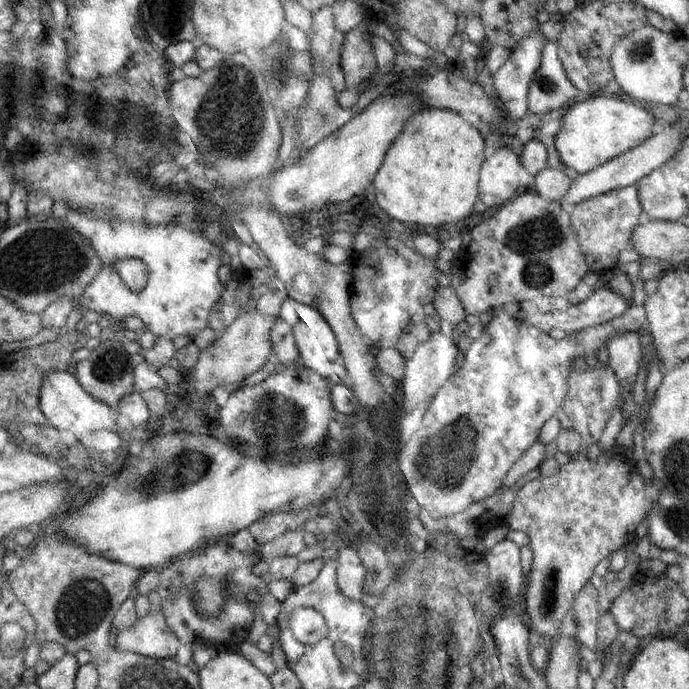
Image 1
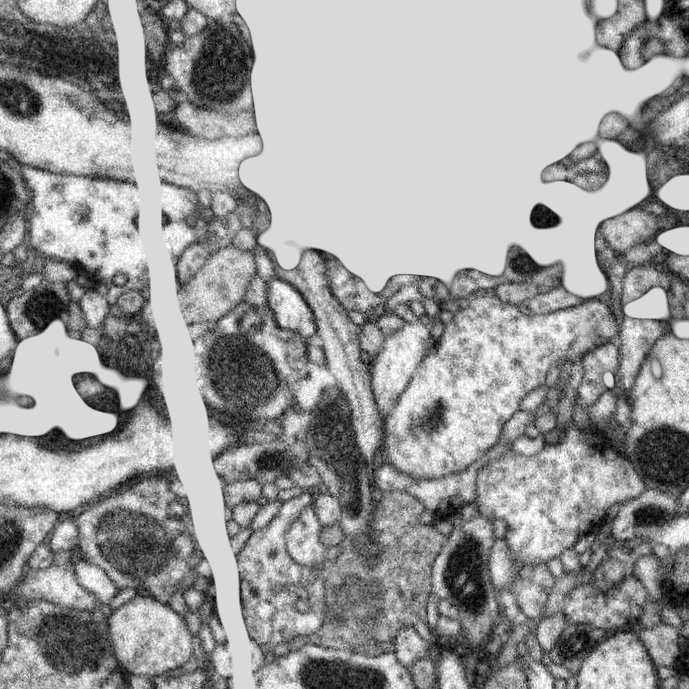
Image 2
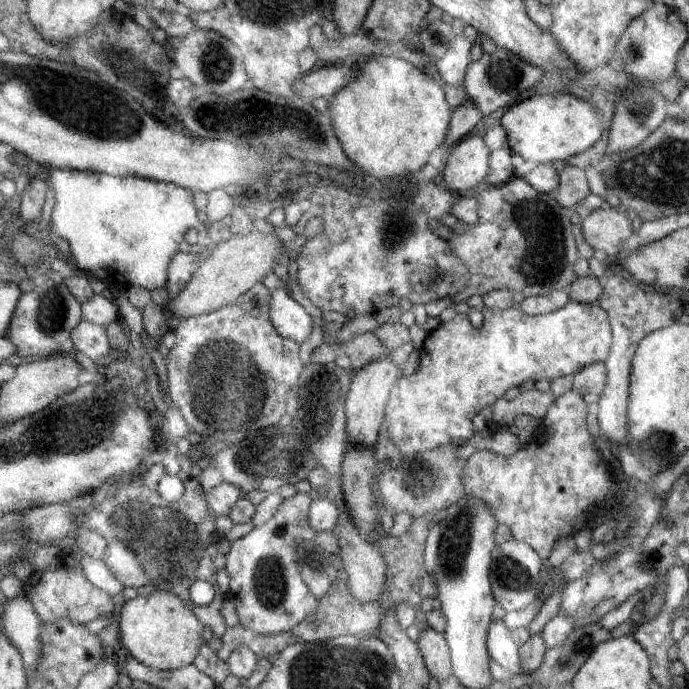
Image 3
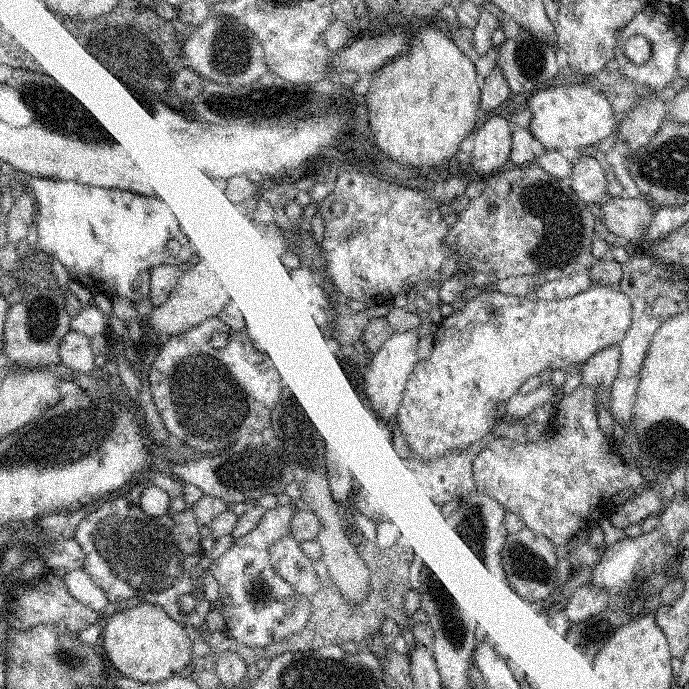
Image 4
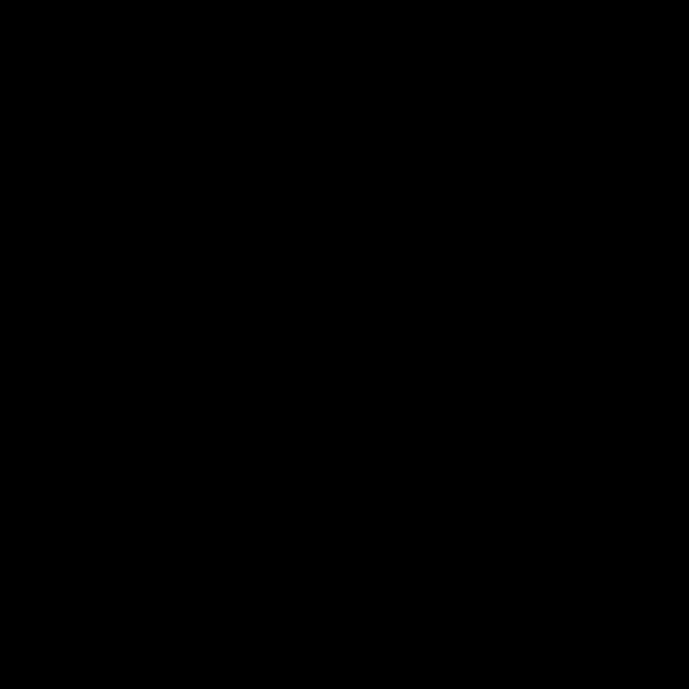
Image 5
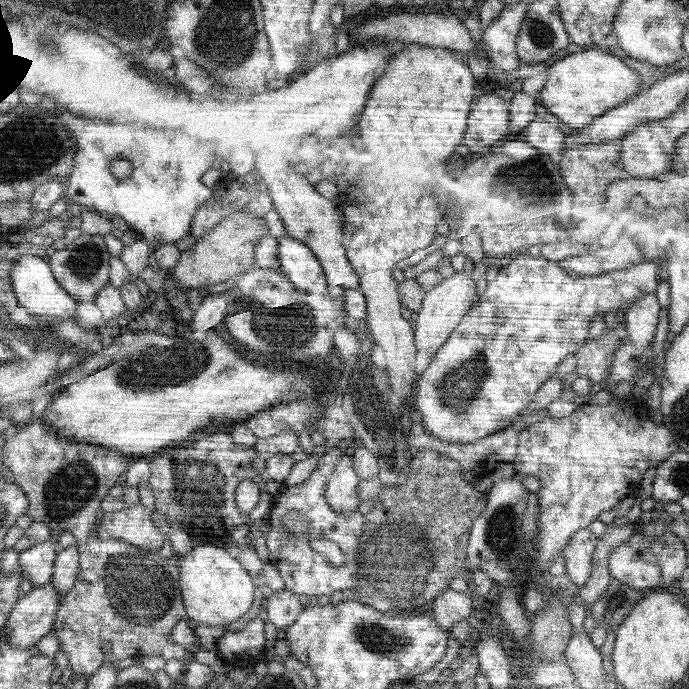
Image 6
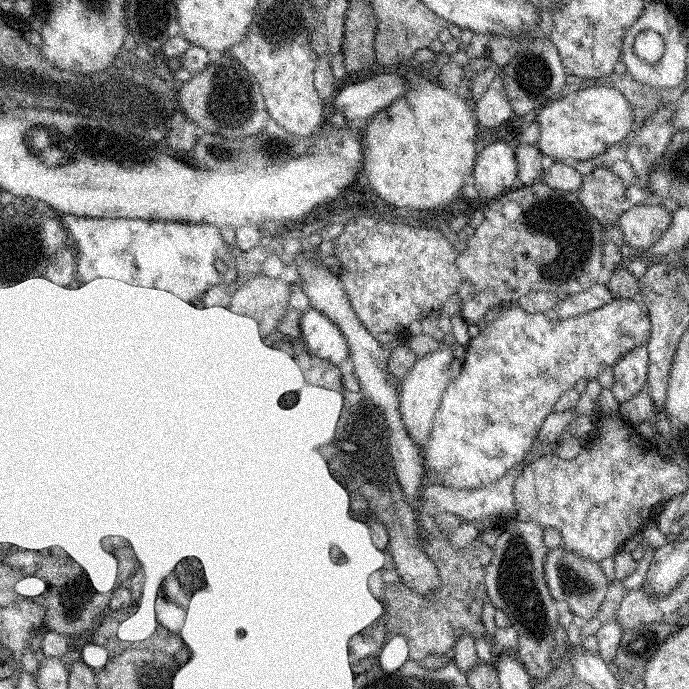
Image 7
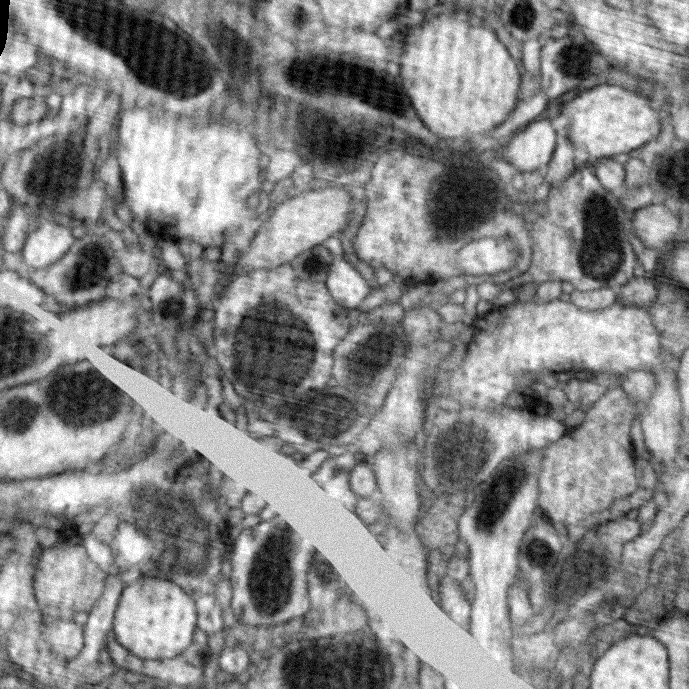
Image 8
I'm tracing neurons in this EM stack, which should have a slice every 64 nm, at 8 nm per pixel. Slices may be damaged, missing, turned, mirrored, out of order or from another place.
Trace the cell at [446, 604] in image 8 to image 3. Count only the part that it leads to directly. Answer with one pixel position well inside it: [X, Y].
[436, 655]

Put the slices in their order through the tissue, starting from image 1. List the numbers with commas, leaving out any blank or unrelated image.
1, 6, 2, 7, 4, 3, 8

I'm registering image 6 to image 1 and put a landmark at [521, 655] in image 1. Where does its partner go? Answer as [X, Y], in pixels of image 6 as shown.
[515, 596]

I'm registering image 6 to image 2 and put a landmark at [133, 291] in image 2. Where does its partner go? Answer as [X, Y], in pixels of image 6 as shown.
[171, 247]

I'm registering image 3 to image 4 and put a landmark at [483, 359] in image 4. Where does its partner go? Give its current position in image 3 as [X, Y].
[469, 370]

